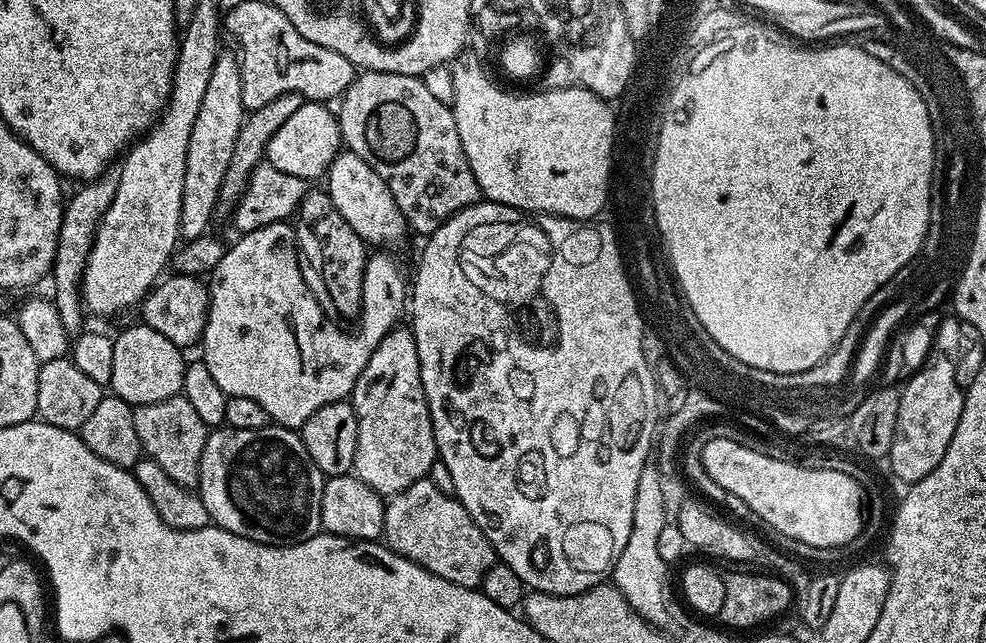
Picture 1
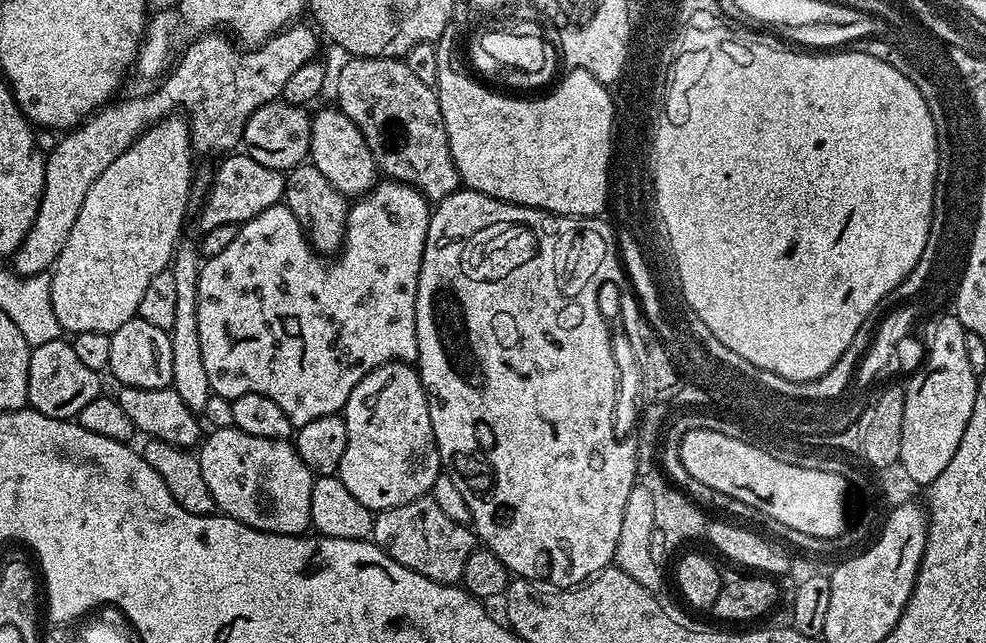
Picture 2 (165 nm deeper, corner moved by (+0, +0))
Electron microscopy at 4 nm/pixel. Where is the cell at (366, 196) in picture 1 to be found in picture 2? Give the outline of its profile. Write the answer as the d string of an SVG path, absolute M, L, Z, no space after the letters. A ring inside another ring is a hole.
M331 107L320 108L311 117L310 162L315 168L322 170L322 174L326 174L326 178L330 178L333 186L344 193L345 197L356 198L377 183L376 159L372 157L362 130L358 130L358 126L350 122L350 118L345 112L341 112L339 107Z

